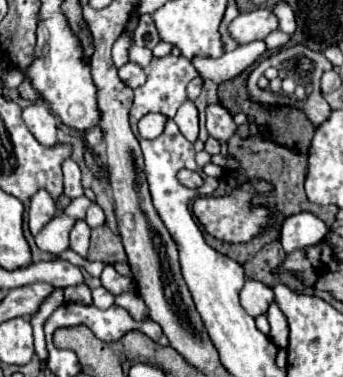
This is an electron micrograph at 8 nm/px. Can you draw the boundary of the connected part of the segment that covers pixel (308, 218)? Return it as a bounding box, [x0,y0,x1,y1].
[281,213,325,253]

